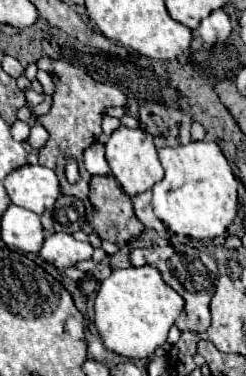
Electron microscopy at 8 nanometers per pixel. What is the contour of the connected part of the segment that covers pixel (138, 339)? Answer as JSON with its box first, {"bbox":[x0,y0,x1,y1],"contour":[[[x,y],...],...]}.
{"bbox":[95,267,183,359],"contour":[[[155,267],[115,269],[97,291],[95,327],[107,349],[129,359],[147,359],[167,341],[167,333],[181,311],[183,299],[161,279]]]}

